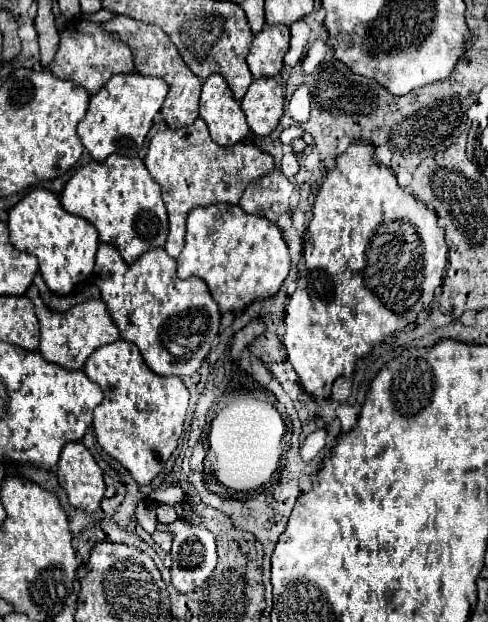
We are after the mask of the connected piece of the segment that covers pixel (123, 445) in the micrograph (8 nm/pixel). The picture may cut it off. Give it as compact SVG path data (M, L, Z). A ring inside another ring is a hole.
M123 339L91 353L83 371L105 395L103 403L93 411L93 429L99 445L117 459L137 483L149 485L153 477L163 471L183 433L189 405L187 387L179 377L161 377L153 373L145 365L137 345Z

